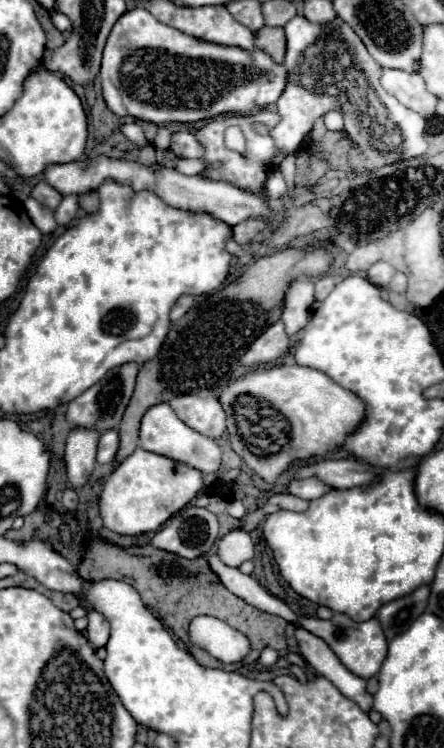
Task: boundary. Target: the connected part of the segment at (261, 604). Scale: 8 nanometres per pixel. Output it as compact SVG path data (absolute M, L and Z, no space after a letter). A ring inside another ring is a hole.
M207 554L207 562L213 568L213 572L221 578L221 582L225 584L227 590L231 590L235 596L243 598L247 604L269 612L269 614L277 614L283 616L283 602L275 596L271 596L253 576L249 574L241 574L237 568L229 568L225 566L217 554Z

